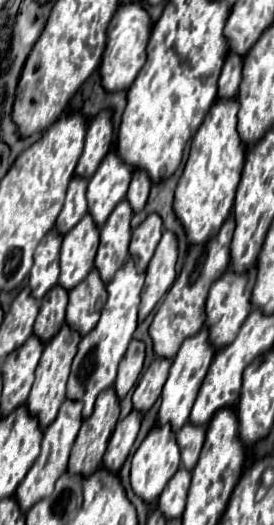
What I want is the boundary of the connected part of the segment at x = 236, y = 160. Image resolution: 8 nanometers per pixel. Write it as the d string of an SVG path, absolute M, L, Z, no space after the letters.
M216 99L208 115L204 117L200 129L192 137L190 155L174 195L176 217L182 221L186 237L192 245L214 237L214 233L218 233L222 221L228 217L234 205L234 195L246 155L244 143L240 141L240 135L236 131L236 113L236 99Z

